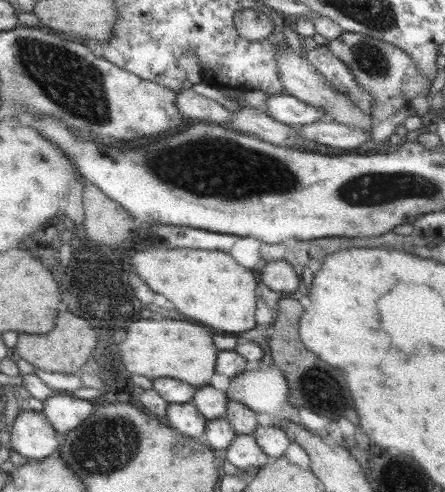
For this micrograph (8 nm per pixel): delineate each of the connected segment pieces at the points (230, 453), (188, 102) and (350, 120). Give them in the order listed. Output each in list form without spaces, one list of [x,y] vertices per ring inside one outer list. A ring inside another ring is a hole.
[[[240,434],[226,450],[226,460],[240,471],[254,476],[267,465],[268,456],[260,449],[253,435]]]
[[[182,89],[180,94],[177,94],[176,104],[185,120],[192,118],[206,123],[226,125],[231,119],[232,112],[221,103],[197,94],[192,89]]]
[[[289,46],[285,52],[280,51],[277,53],[279,54],[280,82],[284,86],[284,93],[295,96],[298,100],[314,108],[321,108],[325,112],[326,118],[330,118],[340,124],[351,126],[352,128],[361,128],[361,130],[371,130],[370,116],[364,114],[346,95],[334,90],[330,86],[330,82],[314,68],[314,65],[304,57],[304,54],[301,57],[296,55]]]

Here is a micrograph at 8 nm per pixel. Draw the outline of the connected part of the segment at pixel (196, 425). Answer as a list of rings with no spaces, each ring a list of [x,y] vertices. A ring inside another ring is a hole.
[[[194,402],[181,405],[169,403],[167,416],[163,420],[179,434],[196,440],[204,436],[208,423],[208,419],[200,414]]]

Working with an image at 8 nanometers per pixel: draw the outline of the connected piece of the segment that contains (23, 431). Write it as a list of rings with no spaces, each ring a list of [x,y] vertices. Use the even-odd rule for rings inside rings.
[[[29,408],[20,414],[12,433],[11,446],[28,460],[42,462],[58,452],[60,436],[51,418],[42,411]]]

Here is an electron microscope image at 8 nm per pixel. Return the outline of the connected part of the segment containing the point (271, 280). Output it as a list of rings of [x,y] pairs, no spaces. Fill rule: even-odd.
[[[273,260],[266,263],[260,274],[260,280],[270,290],[276,292],[295,292],[300,286],[300,275],[287,260]]]

